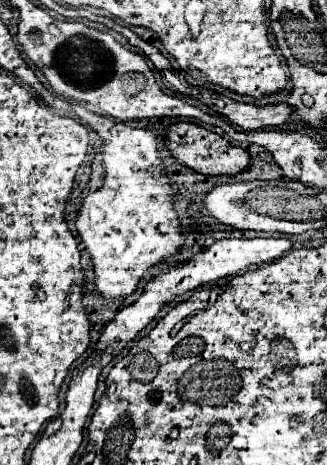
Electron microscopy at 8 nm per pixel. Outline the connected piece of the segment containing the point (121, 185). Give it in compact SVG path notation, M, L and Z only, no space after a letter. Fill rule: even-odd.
M92 117L90 123L96 125L96 133L104 139L102 153L104 153L106 179L104 179L104 185L96 193L84 199L82 211L78 213L78 219L76 219L76 229L94 261L96 291L104 295L106 299L116 299L116 297L132 295L138 289L138 283L146 277L150 267L180 253L184 249L184 235L182 235L180 219L174 211L176 193L170 187L170 179L164 171L162 155L158 153L158 137L152 131L136 129L122 121L114 121L112 117L100 117L100 121Z

